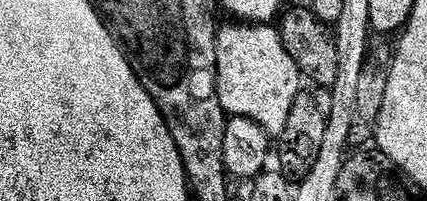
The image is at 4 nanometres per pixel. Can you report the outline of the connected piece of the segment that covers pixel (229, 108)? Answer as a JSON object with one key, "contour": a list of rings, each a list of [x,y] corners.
{"contour":[[[272,24],[221,25],[216,31],[216,95],[225,115],[257,122],[270,136],[284,133],[294,100],[302,93],[298,64],[290,60],[279,29]]]}

